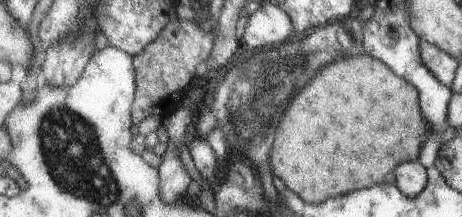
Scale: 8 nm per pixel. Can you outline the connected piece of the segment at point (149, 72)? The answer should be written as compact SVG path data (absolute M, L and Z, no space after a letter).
M199 19L171 21L161 34L139 54L133 56L137 94L132 106L133 124L139 126L148 118L163 119L183 105L195 82L195 68L208 62L216 36L199 28Z

